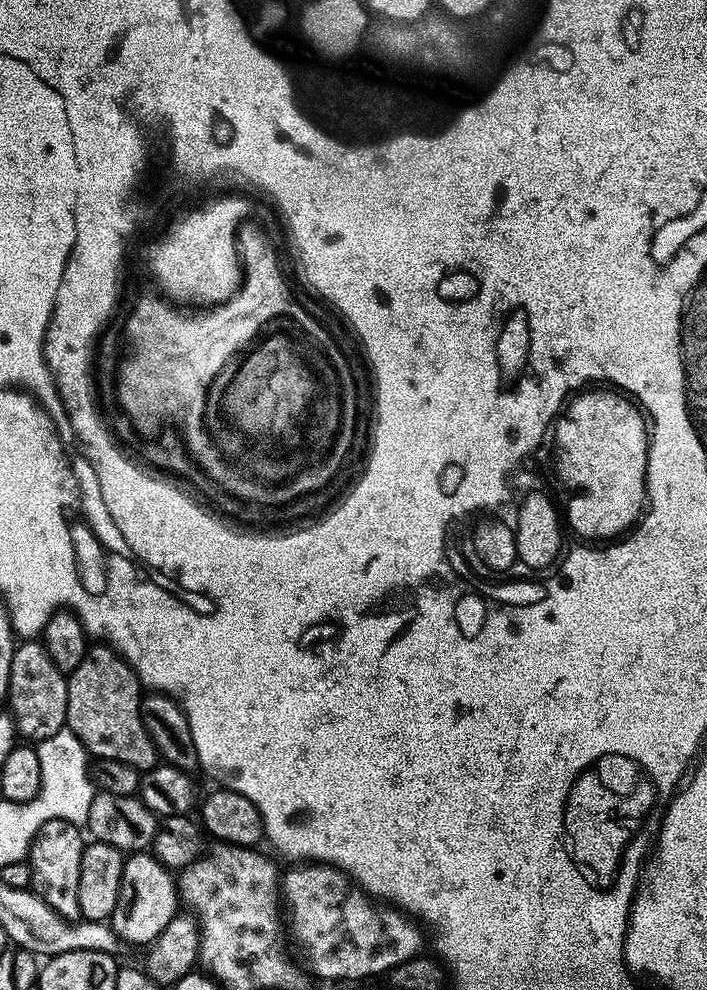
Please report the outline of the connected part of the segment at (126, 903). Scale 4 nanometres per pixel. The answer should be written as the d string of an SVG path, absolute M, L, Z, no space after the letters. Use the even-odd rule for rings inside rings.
M151 851L133 852L125 859L122 886L118 890L118 906L110 921L116 935L127 945L151 945L166 930L170 918L178 911L178 880ZM177 904L177 905L176 905Z

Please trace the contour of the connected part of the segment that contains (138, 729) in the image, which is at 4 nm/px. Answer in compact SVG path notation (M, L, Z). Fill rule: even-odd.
M92 646L67 678L66 728L79 738L89 757L126 762L141 774L155 768L158 753L140 713L142 685L127 660L111 646Z

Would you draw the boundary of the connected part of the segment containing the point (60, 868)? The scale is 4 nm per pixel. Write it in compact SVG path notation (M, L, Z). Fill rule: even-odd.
M65 820L46 822L32 840L30 863L32 866L32 887L53 910L67 920L81 919L78 910L78 870L82 870L82 854L86 843L81 825Z

